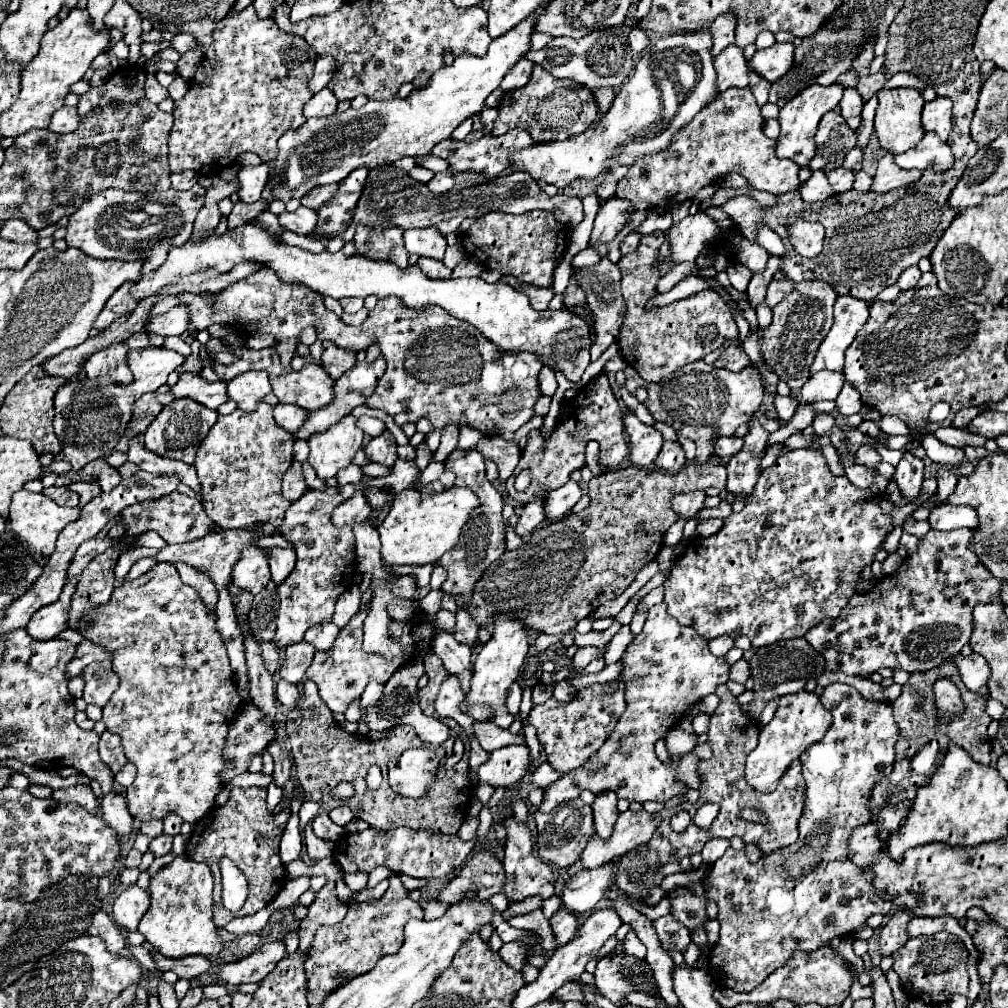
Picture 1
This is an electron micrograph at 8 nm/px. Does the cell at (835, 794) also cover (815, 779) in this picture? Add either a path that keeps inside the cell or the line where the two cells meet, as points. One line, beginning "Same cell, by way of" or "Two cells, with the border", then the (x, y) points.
Same cell, by way of (823, 792)

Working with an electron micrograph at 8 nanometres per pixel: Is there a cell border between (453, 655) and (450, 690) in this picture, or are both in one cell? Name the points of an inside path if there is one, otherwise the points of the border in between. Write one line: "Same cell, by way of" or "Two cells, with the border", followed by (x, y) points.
Two cells, with the border (447, 673), (454, 673), (456, 674), (456, 676), (458, 676), (458, 678), (460, 679), (462, 690), (465, 693)

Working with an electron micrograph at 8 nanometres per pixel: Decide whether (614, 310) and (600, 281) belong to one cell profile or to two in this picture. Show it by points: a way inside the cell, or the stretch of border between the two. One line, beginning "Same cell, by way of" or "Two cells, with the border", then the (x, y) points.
Same cell, by way of (611, 295)

